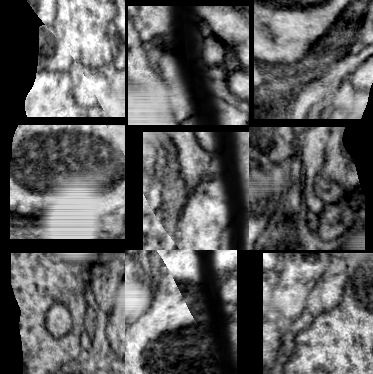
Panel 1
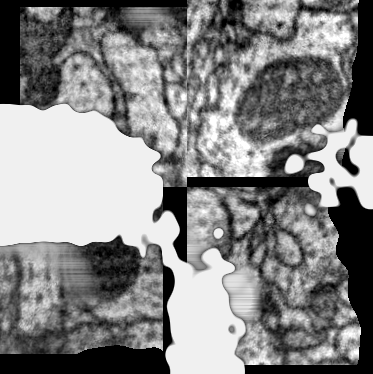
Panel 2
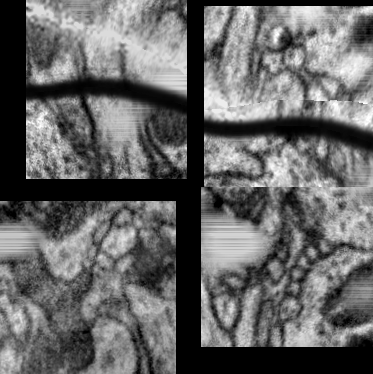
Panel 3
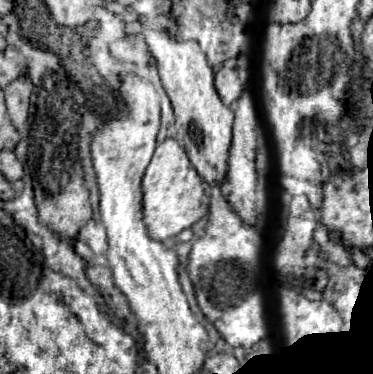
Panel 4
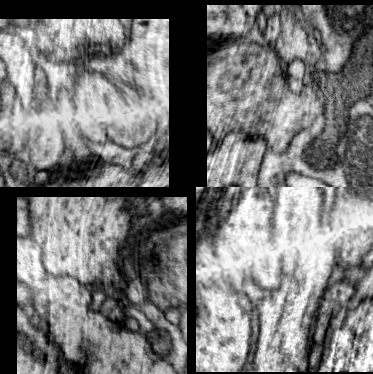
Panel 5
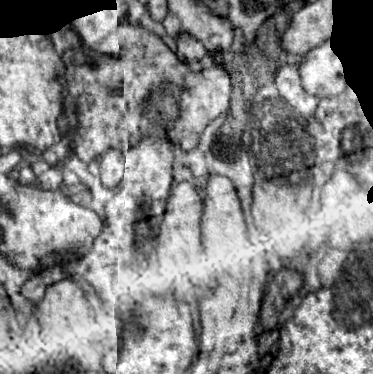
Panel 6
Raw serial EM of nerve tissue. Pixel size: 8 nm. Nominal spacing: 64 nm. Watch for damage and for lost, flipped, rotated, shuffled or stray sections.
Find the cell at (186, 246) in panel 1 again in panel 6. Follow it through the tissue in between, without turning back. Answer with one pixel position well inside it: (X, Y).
(158, 343)

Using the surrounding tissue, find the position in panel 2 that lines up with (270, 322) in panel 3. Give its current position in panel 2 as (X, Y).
(193, 107)

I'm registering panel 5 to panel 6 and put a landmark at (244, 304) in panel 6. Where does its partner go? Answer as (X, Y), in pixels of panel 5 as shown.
(300, 309)

